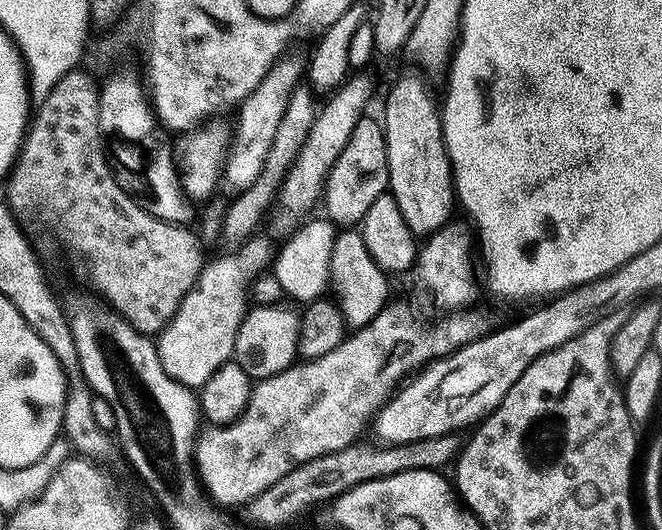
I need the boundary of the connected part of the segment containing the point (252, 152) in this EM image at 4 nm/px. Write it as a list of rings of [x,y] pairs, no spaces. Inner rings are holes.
[[[284,56],[277,60],[267,72],[266,78],[238,106],[240,114],[236,118],[236,124],[234,123],[234,135],[222,173],[223,183],[236,188],[235,190],[249,188],[262,174],[262,166],[270,152],[271,143],[274,142],[275,131],[281,126],[290,94],[299,87],[305,75],[305,63],[290,57]]]

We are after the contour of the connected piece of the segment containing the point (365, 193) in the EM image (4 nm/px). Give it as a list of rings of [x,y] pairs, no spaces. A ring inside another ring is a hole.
[[[365,114],[354,127],[354,132],[350,134],[349,141],[346,142],[340,157],[334,162],[330,169],[328,178],[324,184],[322,208],[324,206],[327,219],[337,226],[356,226],[363,220],[366,210],[370,210],[370,205],[385,192],[388,187],[388,159],[386,158],[386,138],[384,137],[384,126],[379,119],[375,120],[372,114]]]

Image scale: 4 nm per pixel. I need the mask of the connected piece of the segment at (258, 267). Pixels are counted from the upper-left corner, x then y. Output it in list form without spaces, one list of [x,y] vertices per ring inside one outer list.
[[[262,232],[247,237],[238,250],[207,261],[195,286],[157,337],[160,365],[180,384],[201,388],[235,353],[237,334],[250,306],[251,284],[274,260],[274,244]]]

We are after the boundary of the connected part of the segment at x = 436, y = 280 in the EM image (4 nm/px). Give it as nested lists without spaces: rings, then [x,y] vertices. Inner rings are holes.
[[[449,222],[423,241],[417,251],[414,277],[436,300],[441,300],[448,310],[460,310],[472,300],[476,292],[476,280],[472,277],[474,260],[474,232],[467,223]]]

